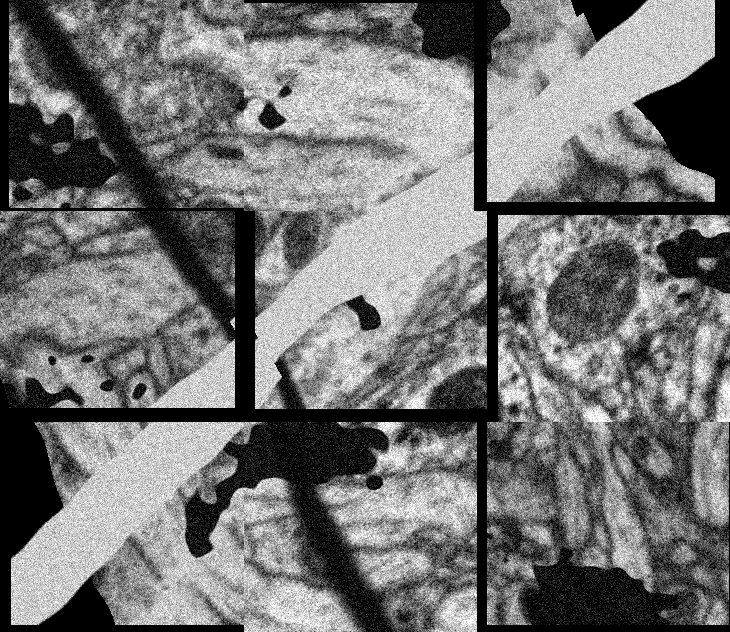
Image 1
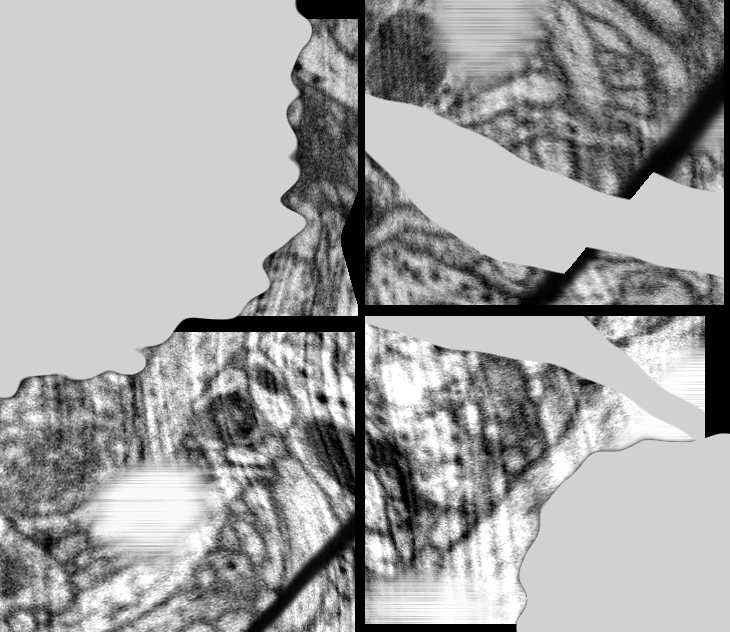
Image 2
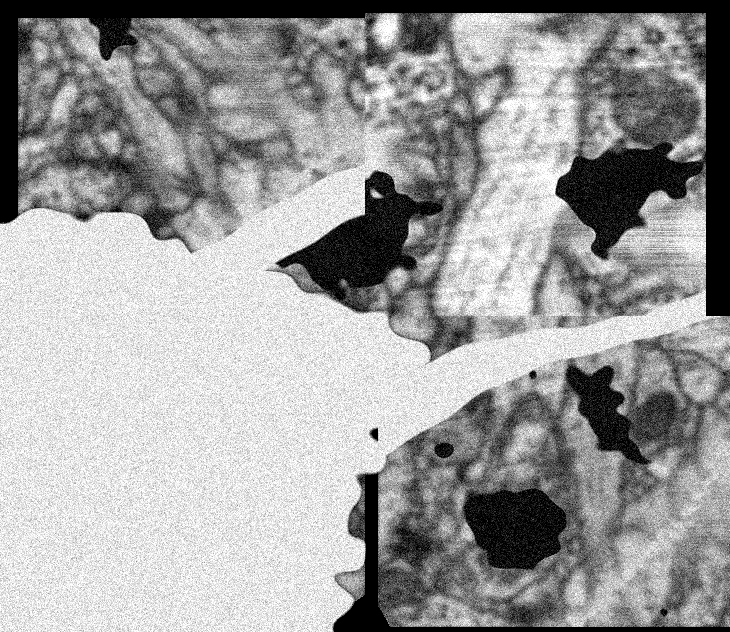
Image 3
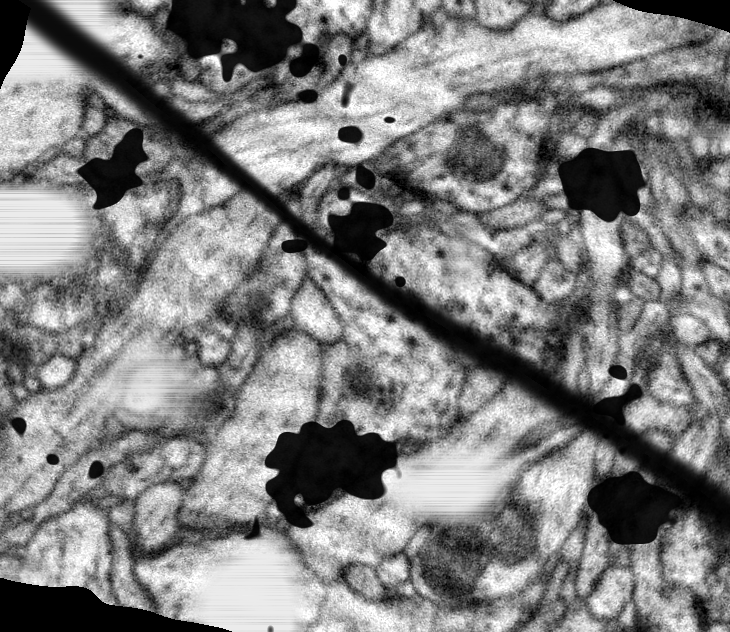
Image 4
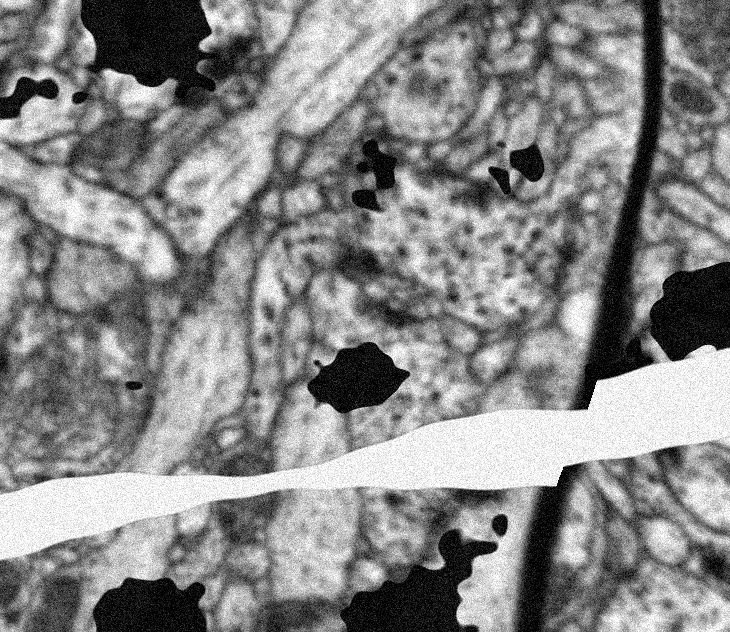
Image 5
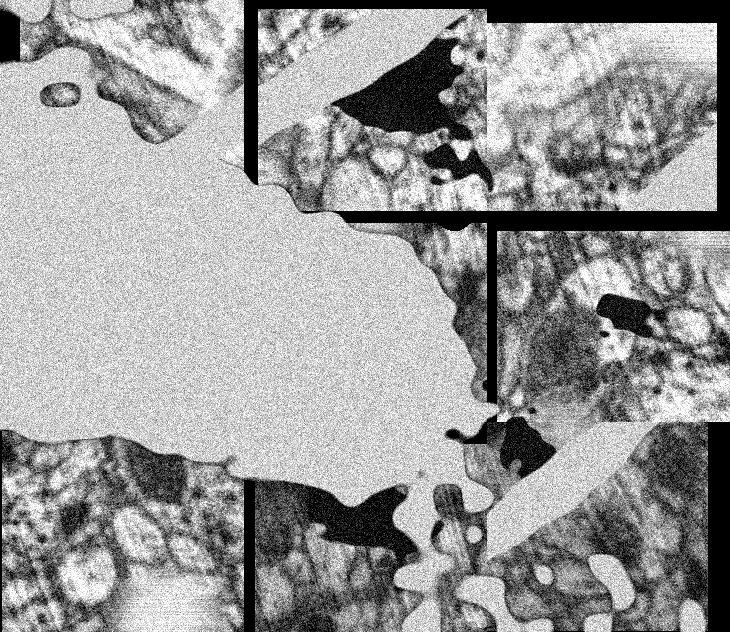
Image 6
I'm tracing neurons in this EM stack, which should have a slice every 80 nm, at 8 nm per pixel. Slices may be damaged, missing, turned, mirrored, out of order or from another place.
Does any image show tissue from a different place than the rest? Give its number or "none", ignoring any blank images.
none

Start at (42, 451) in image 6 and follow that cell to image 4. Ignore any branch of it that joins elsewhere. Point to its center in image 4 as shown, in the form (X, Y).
(555, 282)

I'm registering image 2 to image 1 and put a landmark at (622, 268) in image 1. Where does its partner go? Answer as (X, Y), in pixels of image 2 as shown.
(396, 28)

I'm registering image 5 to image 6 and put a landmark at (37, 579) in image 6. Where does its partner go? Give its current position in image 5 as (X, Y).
(529, 334)

